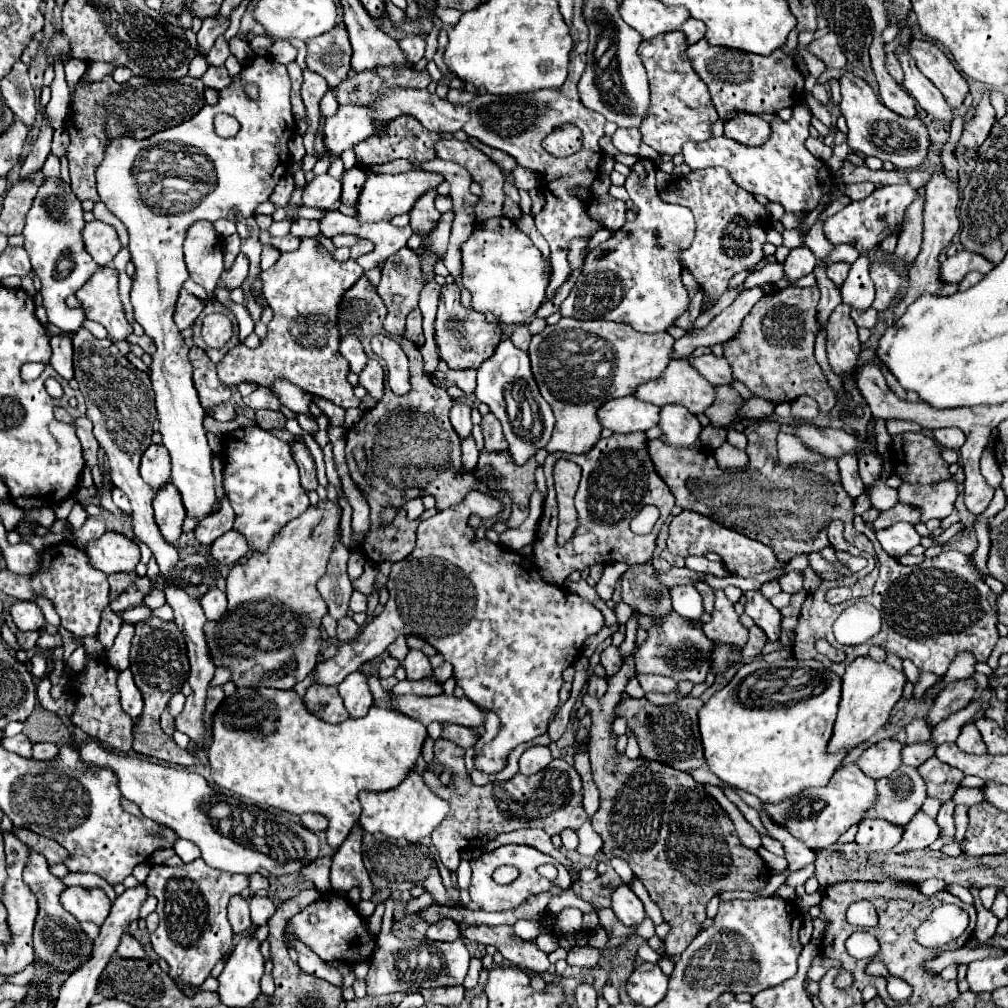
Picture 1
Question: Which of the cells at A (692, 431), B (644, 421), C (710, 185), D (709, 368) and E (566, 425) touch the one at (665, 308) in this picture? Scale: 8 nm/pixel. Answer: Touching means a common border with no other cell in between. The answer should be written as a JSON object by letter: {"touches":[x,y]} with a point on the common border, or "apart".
{"A":"apart","B":"apart","C":{"touches":[693,220]},"D":"apart","E":{"touches":[617,322]}}

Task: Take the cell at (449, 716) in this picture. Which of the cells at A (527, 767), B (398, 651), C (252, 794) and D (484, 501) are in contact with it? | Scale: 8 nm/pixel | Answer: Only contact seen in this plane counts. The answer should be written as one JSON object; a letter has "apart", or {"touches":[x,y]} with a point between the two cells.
{"A":"apart","B":"apart","C":{"touches":[412,718]},"D":{"touches":[473,703]}}

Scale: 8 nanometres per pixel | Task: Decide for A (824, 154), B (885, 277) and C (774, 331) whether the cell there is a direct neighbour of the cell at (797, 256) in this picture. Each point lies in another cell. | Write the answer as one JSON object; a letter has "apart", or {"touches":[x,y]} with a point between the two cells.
{"A":"apart","B":"apart","C":{"touches":[782,288]}}

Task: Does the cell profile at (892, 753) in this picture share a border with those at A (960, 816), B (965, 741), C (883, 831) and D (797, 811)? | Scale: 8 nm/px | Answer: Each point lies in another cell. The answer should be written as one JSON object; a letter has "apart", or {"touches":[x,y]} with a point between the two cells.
{"A":"apart","B":"apart","C":"apart","D":{"touches":[862,771]}}

